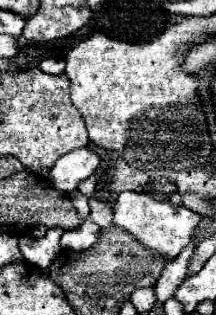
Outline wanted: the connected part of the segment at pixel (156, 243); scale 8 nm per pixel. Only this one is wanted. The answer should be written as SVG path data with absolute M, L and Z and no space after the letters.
M124 191L118 195L114 205L114 223L128 231L136 241L140 241L146 249L152 249L164 257L164 261L174 259L192 239L192 231L196 231L196 223L200 221L200 215L186 209L186 207L174 207L168 201L156 201L144 193L132 193Z

